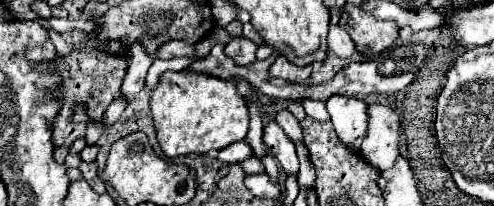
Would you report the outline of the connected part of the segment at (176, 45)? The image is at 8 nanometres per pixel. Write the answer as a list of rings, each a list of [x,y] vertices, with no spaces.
[[[169,40],[169,42],[163,44],[163,48],[159,48],[157,58],[169,60],[169,58],[175,58],[175,56],[193,56],[193,54],[195,54],[193,46],[181,42],[181,40]]]

